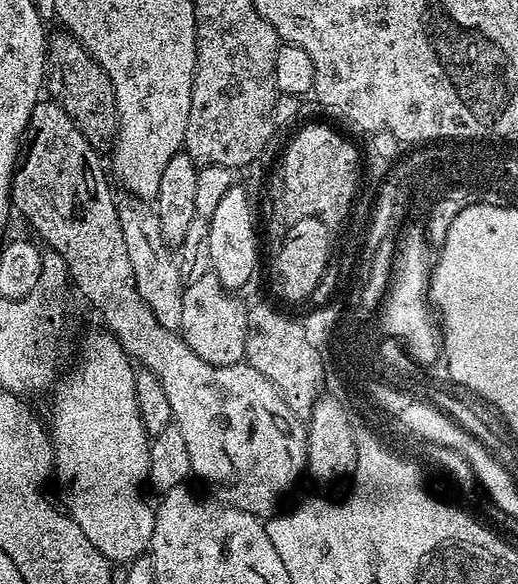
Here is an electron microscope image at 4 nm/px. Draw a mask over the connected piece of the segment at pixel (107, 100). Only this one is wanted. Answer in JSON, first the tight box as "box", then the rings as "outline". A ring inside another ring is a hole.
{"box":[45,31,118,147],"outline":[[[69,31],[51,32],[46,42],[45,92],[80,127],[80,131],[95,147],[109,146],[118,135],[118,112],[114,106],[114,92],[108,75],[90,56],[81,43]]]}

